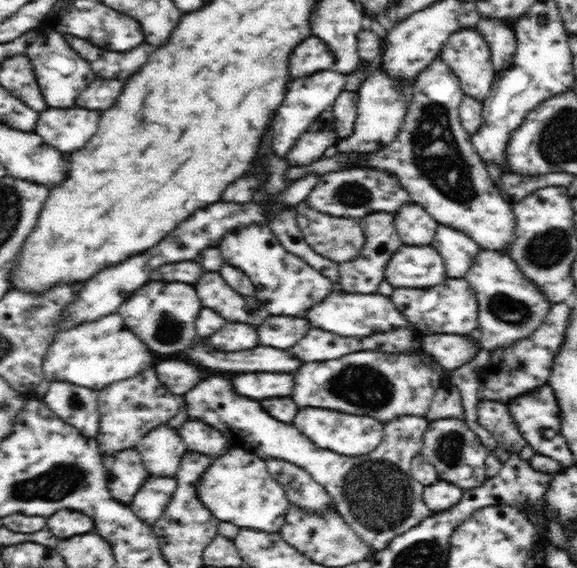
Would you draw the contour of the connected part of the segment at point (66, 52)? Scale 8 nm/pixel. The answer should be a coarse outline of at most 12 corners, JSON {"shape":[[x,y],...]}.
{"shape":[[57,32],[25,55],[51,108],[71,108],[95,80]]}

